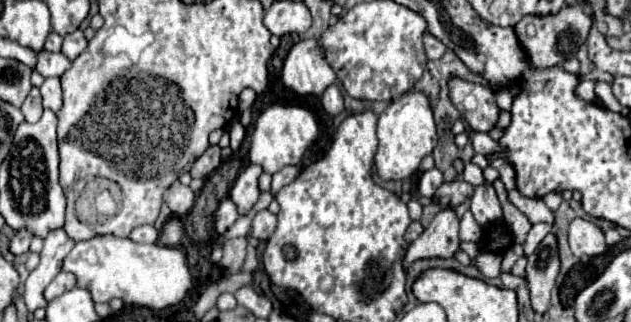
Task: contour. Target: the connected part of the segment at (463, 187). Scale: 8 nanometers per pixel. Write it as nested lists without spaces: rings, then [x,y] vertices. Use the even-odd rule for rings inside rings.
[[[467,181],[443,183],[443,185],[437,189],[433,201],[437,201],[439,205],[447,205],[447,203],[449,203],[449,205],[457,207],[457,205],[461,205],[465,199],[473,197],[473,191],[475,191],[475,187],[473,187],[471,183],[467,183]]]

